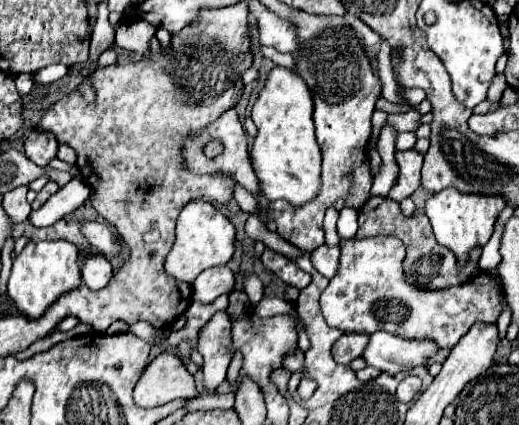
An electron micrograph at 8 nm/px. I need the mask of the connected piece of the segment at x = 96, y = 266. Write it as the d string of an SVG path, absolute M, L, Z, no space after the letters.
M88 256L82 266L82 280L90 290L100 290L108 284L112 276L112 264L102 256Z

